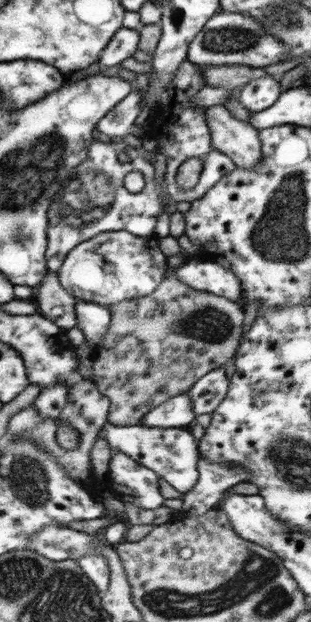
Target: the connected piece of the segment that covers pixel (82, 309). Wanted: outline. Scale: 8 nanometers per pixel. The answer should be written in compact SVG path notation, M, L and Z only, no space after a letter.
M76 299L74 309L76 326L84 332L83 337L87 340L91 352L98 350L99 343L110 325L109 309L103 305L79 299Z

